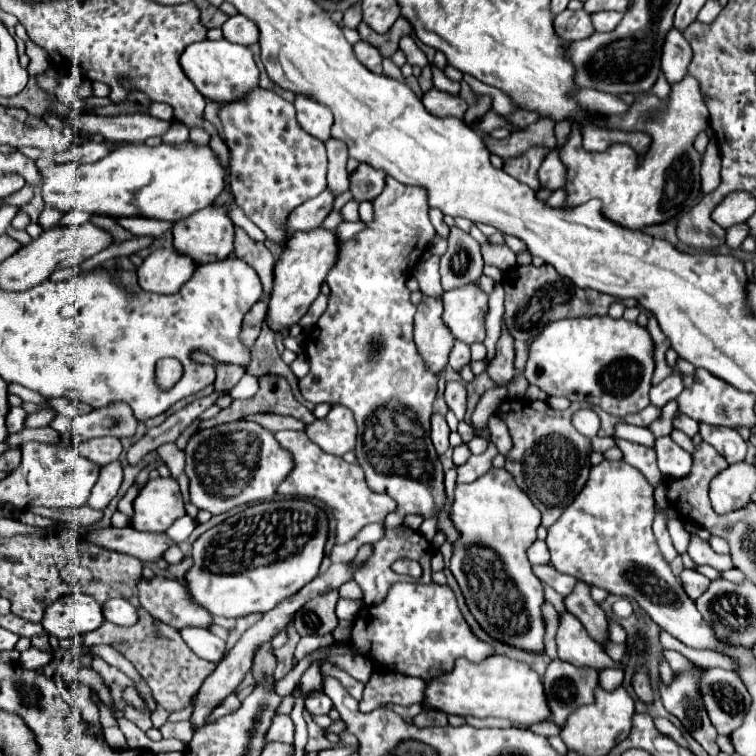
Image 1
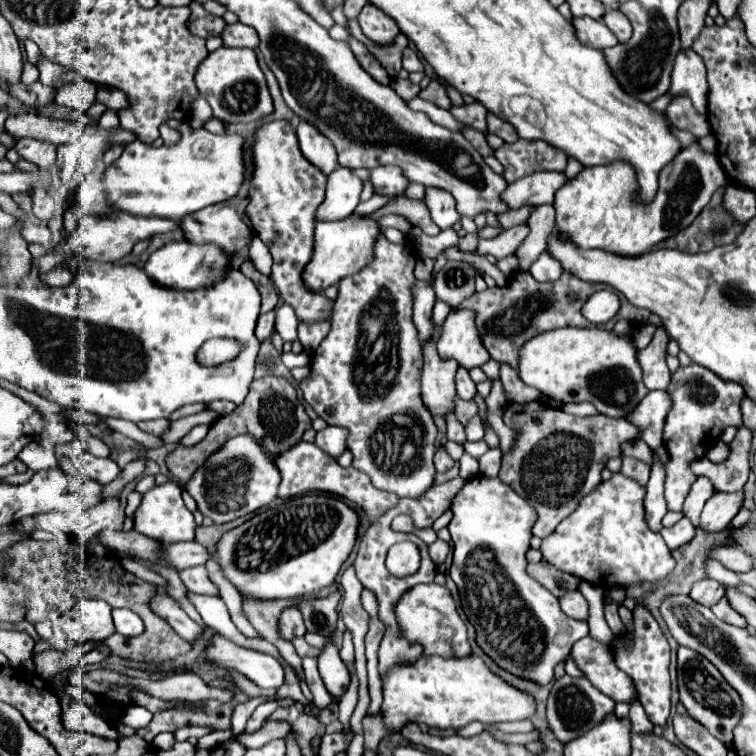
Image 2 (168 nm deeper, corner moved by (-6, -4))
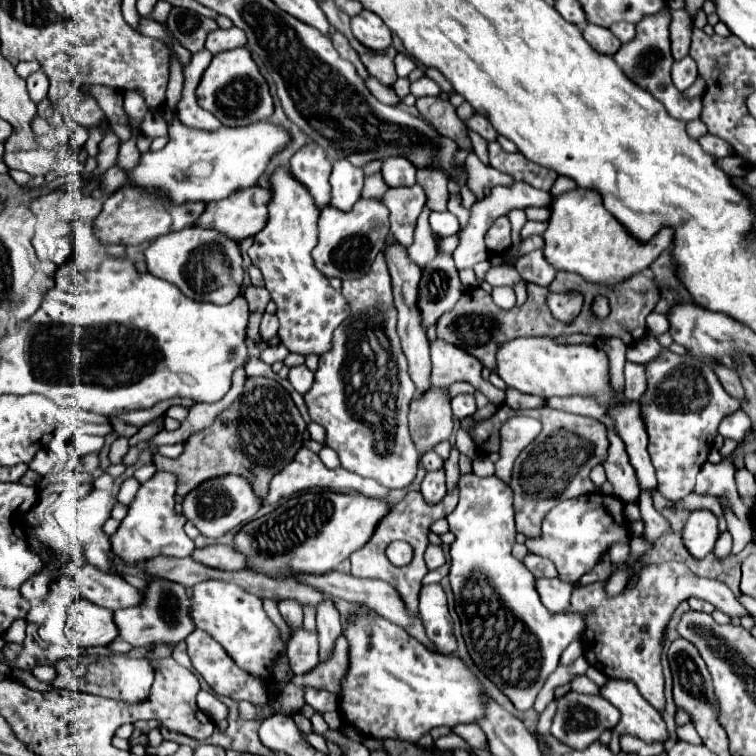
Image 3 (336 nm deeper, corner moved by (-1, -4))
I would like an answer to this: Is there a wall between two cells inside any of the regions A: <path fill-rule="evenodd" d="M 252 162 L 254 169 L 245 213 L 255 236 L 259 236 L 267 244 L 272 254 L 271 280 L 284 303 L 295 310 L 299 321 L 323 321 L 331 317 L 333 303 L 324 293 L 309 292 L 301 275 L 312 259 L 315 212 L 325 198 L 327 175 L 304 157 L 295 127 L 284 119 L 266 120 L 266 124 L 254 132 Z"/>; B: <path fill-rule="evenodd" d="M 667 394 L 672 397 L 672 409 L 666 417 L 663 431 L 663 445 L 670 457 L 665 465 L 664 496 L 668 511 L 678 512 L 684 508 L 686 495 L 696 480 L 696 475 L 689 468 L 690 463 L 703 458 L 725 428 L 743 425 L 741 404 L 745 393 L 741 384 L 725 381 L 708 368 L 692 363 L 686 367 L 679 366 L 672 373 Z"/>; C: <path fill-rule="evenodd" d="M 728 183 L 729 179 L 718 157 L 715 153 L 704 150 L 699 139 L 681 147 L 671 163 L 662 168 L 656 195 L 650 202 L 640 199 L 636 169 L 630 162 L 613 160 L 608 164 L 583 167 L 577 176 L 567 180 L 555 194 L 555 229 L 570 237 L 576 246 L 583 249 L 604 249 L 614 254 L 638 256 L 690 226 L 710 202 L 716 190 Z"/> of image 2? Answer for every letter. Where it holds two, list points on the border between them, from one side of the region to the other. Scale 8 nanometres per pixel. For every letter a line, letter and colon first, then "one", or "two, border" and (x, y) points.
A: one
B: one
C: one

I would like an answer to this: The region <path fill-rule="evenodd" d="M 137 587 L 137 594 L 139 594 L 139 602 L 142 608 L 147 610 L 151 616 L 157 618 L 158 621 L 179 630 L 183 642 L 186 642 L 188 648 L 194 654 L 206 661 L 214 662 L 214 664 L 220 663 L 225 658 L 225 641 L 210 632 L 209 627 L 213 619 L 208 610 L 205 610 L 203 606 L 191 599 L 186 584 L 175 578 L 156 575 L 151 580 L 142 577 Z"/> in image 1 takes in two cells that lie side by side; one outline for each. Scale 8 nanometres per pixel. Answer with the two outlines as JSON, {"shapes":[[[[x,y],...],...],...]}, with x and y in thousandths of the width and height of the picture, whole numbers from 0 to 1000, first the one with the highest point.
{"shapes":[[[[206,761],[202,766],[196,767],[188,763],[181,772],[184,796],[190,807],[194,807],[200,815],[209,821],[228,828],[233,833],[239,833],[247,828],[261,828],[276,831],[282,819],[275,807],[265,802],[258,794],[253,792],[246,772],[237,770],[231,765],[216,763]]],[[[247,828],[237,833],[242,849],[265,870],[291,877],[298,870],[298,848],[278,836],[276,831]]]]}

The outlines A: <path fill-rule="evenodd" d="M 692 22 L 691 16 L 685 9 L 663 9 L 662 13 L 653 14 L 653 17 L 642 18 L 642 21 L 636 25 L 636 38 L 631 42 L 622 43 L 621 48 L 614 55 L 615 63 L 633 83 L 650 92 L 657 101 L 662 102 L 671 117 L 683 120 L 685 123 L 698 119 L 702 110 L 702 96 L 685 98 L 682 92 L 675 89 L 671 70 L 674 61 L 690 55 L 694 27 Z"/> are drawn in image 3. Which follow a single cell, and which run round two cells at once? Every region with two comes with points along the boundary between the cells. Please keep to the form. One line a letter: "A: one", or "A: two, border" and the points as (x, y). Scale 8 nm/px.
A: two, border (670, 10), (670, 21), (668, 23), (669, 46), (671, 57), (674, 60)

